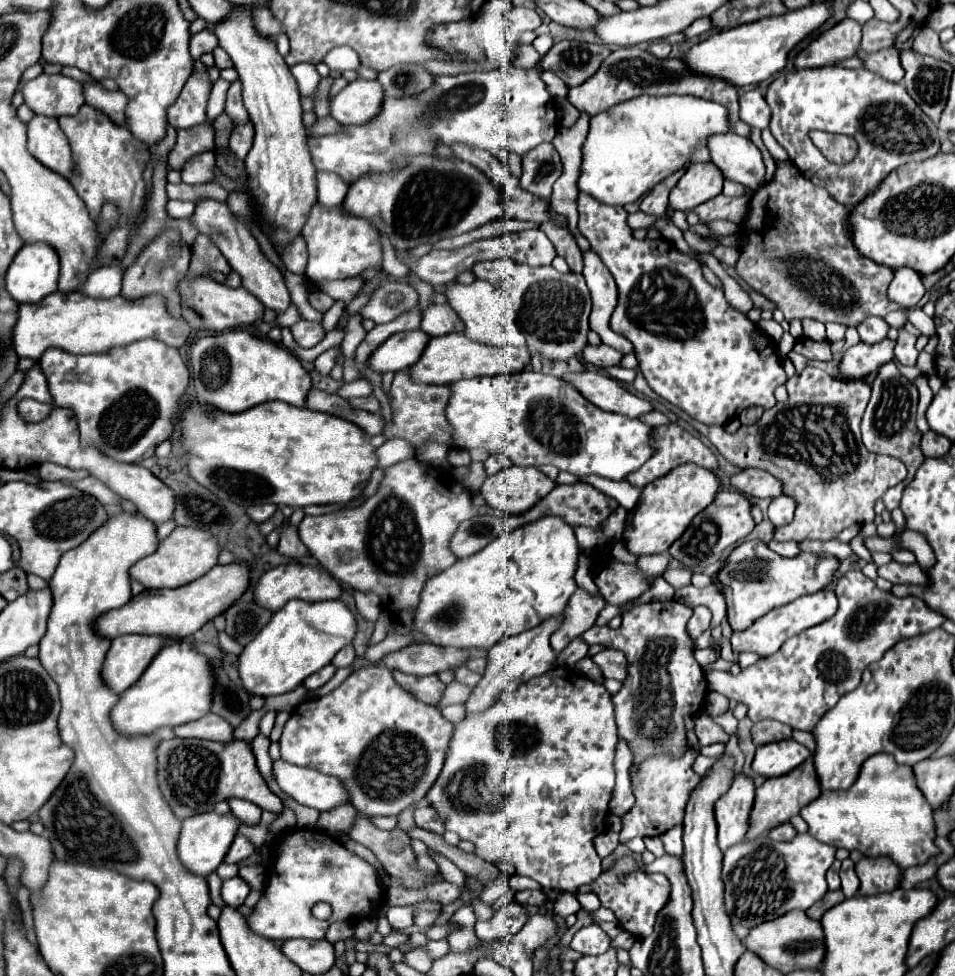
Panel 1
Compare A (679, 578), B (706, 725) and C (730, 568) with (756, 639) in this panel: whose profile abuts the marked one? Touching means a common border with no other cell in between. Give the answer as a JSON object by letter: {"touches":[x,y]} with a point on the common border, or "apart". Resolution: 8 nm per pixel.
{"A":"apart","B":"apart","C":{"touches":[778,607]}}

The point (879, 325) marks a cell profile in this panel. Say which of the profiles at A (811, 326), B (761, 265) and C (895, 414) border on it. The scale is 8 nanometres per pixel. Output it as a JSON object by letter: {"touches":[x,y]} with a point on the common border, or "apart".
{"A":"apart","B":{"touches":[868,316]},"C":"apart"}

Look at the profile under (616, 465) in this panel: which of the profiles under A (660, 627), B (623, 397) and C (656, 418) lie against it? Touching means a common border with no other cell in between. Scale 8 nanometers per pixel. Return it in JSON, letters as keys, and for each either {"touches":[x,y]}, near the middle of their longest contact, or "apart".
{"A":"apart","B":{"touches":[593,403]},"C":{"touches":[645,423]}}

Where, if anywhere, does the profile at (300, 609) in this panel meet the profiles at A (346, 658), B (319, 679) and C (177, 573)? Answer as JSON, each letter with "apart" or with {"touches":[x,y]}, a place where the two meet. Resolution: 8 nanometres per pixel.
{"A":{"touches":[339,650]},"B":{"touches":[315,672]},"C":"apart"}

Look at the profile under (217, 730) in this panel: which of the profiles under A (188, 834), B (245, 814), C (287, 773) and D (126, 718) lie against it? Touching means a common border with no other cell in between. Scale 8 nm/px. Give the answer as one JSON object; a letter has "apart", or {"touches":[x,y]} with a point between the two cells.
{"A":"apart","B":"apart","C":"apart","D":{"touches":[191,721]}}

